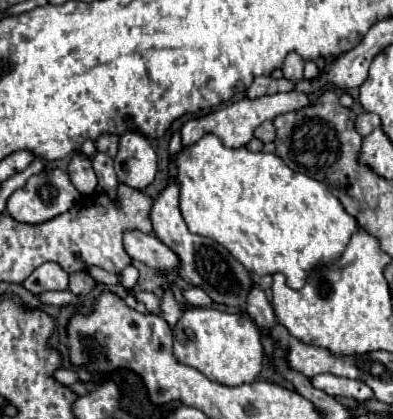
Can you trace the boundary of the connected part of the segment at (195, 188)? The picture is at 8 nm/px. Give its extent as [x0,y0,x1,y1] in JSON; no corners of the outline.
[171,133,357,289]

